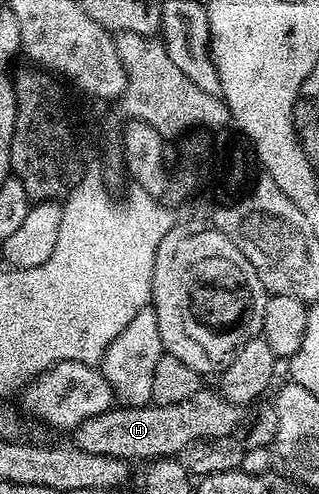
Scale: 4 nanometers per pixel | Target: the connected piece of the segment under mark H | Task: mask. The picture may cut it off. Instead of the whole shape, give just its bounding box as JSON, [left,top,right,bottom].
[72,388,242,464]

